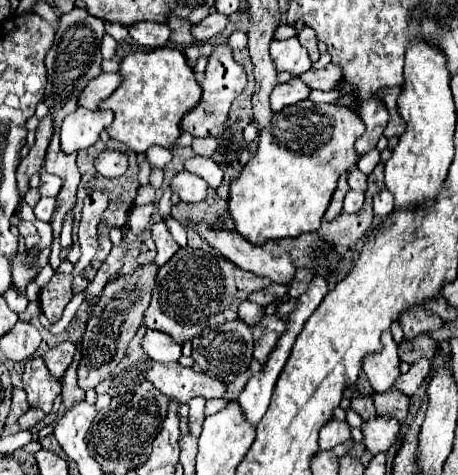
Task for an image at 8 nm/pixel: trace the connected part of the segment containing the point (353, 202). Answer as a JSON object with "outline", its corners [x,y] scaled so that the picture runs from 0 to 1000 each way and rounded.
{"outline":[[[764,400],[764,404],[755,408],[755,417],[751,417],[751,446],[773,451],[777,442],[786,442],[790,429],[795,429],[795,408]]]}

